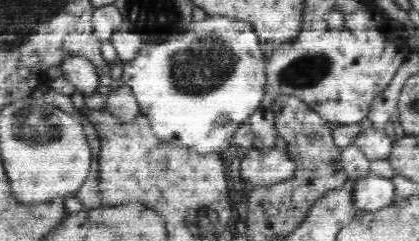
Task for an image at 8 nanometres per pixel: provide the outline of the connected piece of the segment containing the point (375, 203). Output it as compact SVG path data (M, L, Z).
M373 174L358 179L356 187L353 188L353 205L356 210L376 212L380 208L392 205L397 199L394 182Z

